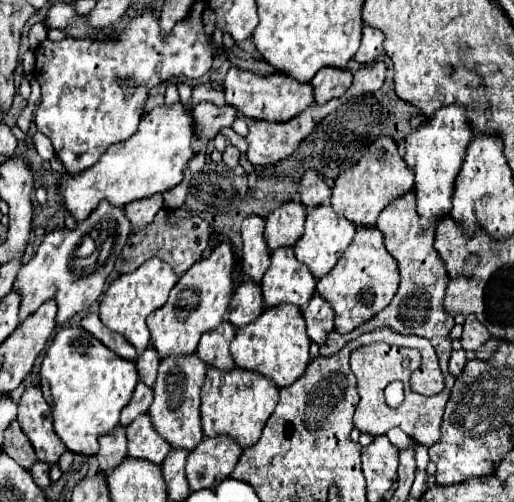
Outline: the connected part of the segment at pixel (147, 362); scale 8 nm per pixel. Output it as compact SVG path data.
M152 345L146 349L146 353L142 353L142 355L138 357L138 361L136 361L138 373L140 373L142 381L146 381L146 385L152 385L152 383L156 381L158 363L160 363L160 355L158 355L158 351L154 351Z

